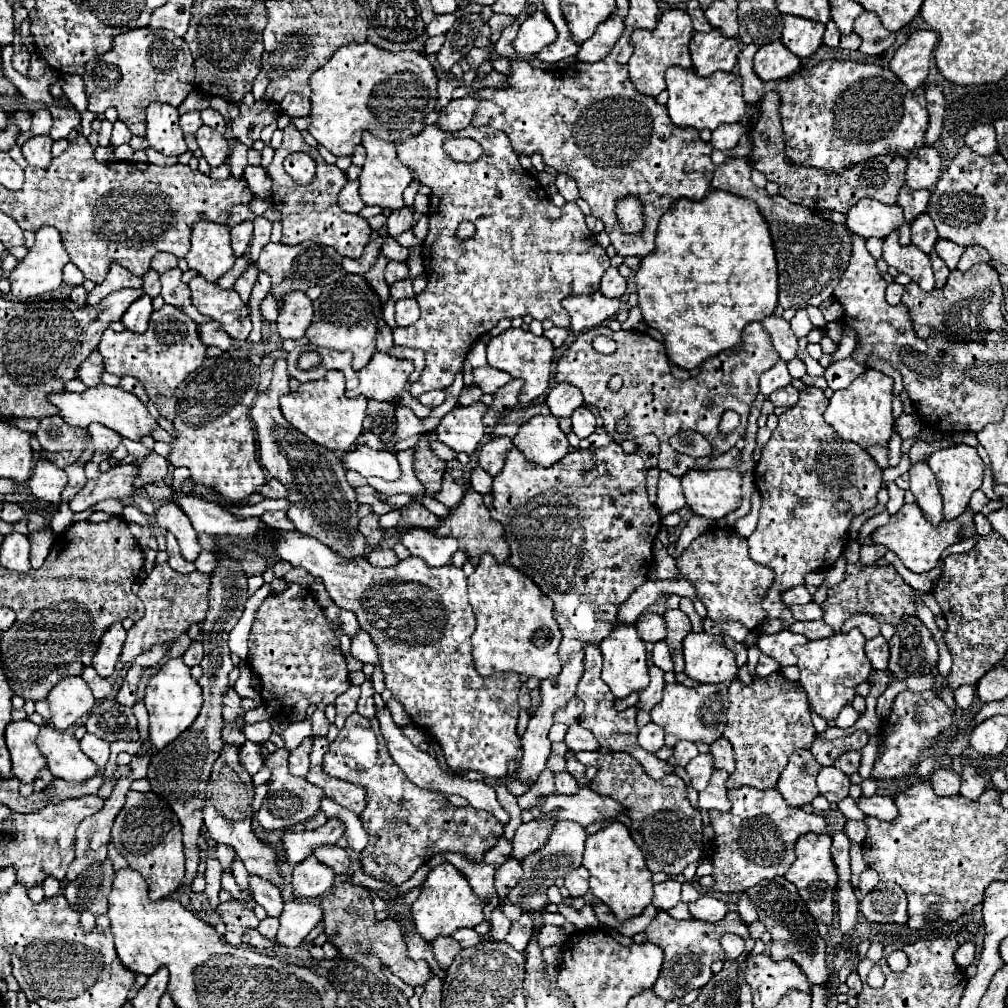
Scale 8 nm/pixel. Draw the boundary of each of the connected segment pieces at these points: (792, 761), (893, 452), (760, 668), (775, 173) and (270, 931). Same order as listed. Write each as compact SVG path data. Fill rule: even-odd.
M807 749L795 751L789 757L789 763L777 781L777 791L783 795L789 807L803 807L819 795L815 785L819 769L821 765Z
M893 435L891 441L889 441L889 465L897 465L899 463L899 457L901 457L901 437Z
M761 655L761 657L759 657L759 663L757 663L757 667L755 667L755 673L757 673L759 677L767 677L767 675L779 671L779 669L781 669L781 665L777 665L777 661L773 661L773 659L767 657L767 655Z
M767 91L759 103L759 119L755 121L755 127L751 127L749 131L753 141L753 153L749 157L749 163L753 169L765 173L767 181L775 181L779 185L781 197L789 199L791 203L809 207L815 213L825 209L847 213L863 197L877 199L887 205L897 203L899 189L905 183L905 169L907 169L905 157L885 155L885 157L867 159L843 173L823 173L821 169L813 169L813 167L797 167L785 157L785 141L783 141L783 129L781 129L781 119L777 109L779 109L779 95L775 91Z
M265 917L257 927L257 931L267 939L275 939L277 929L279 929L279 919L275 919L275 917Z

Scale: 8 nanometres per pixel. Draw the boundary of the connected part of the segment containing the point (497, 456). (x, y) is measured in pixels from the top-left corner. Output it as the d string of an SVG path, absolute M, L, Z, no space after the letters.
M499 437L499 439L493 439L493 441L487 441L481 451L479 451L479 467L485 469L491 477L495 477L497 473L501 473L503 469L503 459L505 459L505 453L513 447L511 439L509 437Z

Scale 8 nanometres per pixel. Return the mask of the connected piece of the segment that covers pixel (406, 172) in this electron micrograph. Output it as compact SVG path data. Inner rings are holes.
M363 133L363 147L367 151L365 157L365 165L363 171L359 175L359 183L361 183L361 199L365 205L379 205L379 207L389 207L389 209L401 209L403 203L403 191L409 187L409 183L413 181L413 173L409 167L405 167L397 153L395 153L395 145L393 143L385 143L377 137L373 137L371 133Z

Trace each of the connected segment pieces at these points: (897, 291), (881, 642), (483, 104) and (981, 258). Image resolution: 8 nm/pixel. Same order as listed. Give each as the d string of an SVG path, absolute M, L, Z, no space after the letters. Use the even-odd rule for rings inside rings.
M889 283L887 285L887 303L889 305L897 305L901 303L901 295L903 295L903 285L897 285L897 283Z
M877 635L865 643L865 653L871 659L873 669L887 671L887 661L889 661L889 645L883 635Z
M625 27L623 35L615 43L615 49L597 63L581 63L575 61L565 69L535 69L527 61L511 61L511 75L507 77L507 85L501 89L479 89L481 101L477 113L473 113L473 125L489 125L497 131L503 131L513 145L513 151L517 155L533 155L539 153L545 161L545 165L557 169L559 173L569 173L577 185L581 199L589 203L591 215L601 219L604 230L611 237L611 245L617 249L621 257L635 255L639 259L647 257L655 249L655 233L657 225L663 213L669 211L669 207L677 199L691 199L699 201L705 197L705 193L711 187L713 179L713 161L711 151L713 145L701 141L699 133L695 129L677 129L669 121L667 109L655 101L655 97L637 93L633 83L629 81L627 73L627 61L633 53L631 45L631 33L633 29ZM629 189L637 189L637 199L643 205L651 205L651 213L645 215L645 225L641 231L641 237L623 233L617 215L615 215L615 203L627 195L631 195Z
M973 245L973 247L967 247L967 249L965 249L963 257L959 259L957 269L959 269L959 271L967 271L967 269L971 269L971 267L977 265L977 263L989 263L989 261L991 261L991 255L989 255L983 247Z

